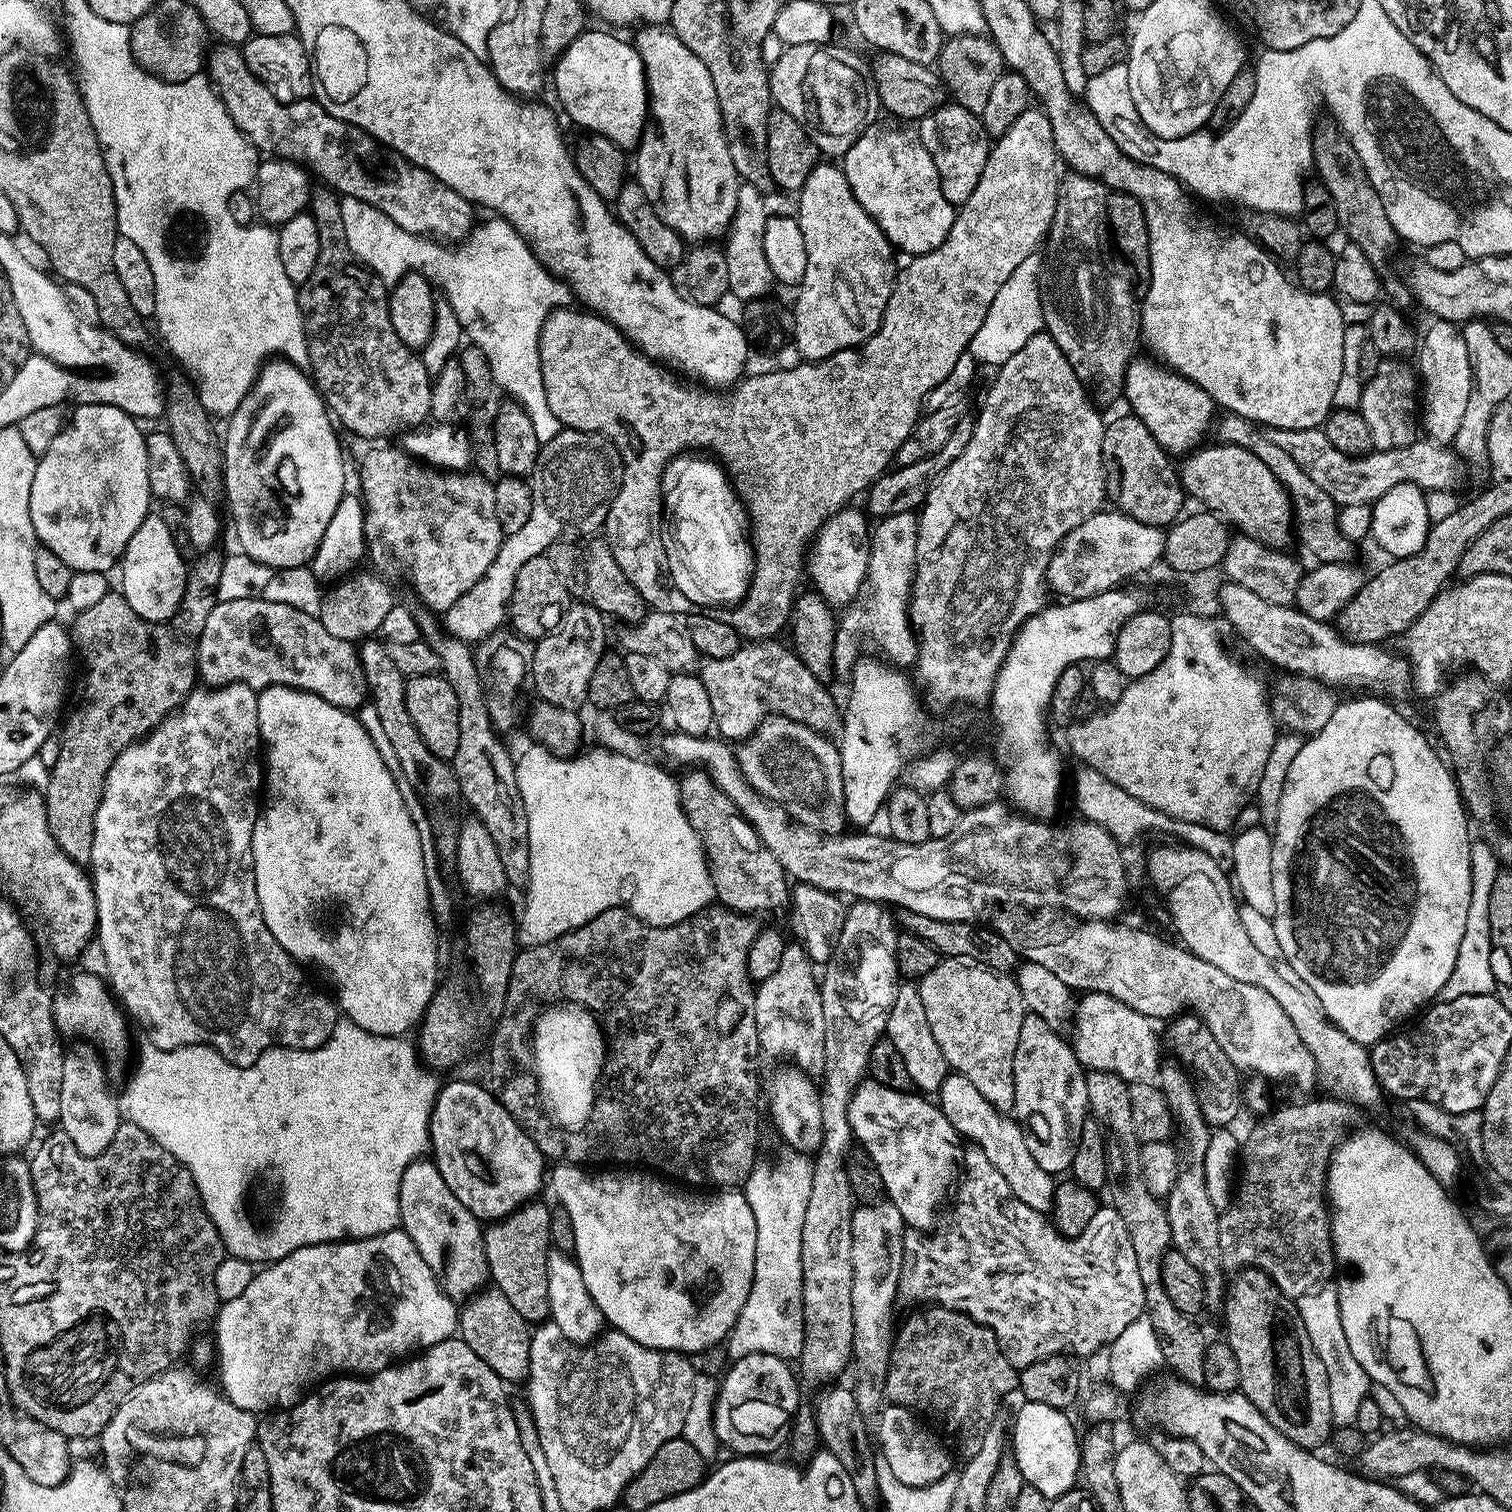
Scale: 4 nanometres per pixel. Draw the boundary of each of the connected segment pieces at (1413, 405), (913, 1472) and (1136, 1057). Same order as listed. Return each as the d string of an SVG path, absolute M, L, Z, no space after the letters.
M1396 358L1381 359L1378 372L1363 383L1358 411L1370 426L1373 449L1398 450L1418 438L1418 376Z
M888 1404L879 1409L879 1416L880 1421L876 1426L874 1424L878 1452L879 1455L886 1458L886 1463L894 1470L894 1477L898 1478L898 1481L904 1482L906 1486L910 1487L930 1486L931 1483L938 1482L947 1472L953 1471L953 1453L931 1427L922 1423L921 1417L917 1416L915 1412L897 1404Z
M1084 992L1074 1004L1074 1027L1071 1029L1073 1032L1072 1036L1070 1035L1070 1043L1081 1068L1093 1072L1109 1072L1129 1084L1150 1084L1159 1077L1162 1063L1160 1044L1156 1041L1156 1032L1152 1026L1154 1024L1151 1019L1118 999L1104 993Z

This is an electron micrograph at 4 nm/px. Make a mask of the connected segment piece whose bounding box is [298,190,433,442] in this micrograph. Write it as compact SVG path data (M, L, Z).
M332 190L313 191L310 201L310 215L314 218L314 222L318 226L318 240L320 249L318 250L318 262L314 262L314 274L310 274L310 278L306 278L304 284L299 285L298 295L300 298L300 313L304 319L304 333L308 339L308 362L310 365L310 376L316 386L316 391L320 397L324 399L324 403L331 415L337 421L340 420L353 432L356 436L361 436L364 440L372 440L368 442L380 442L383 436L396 436L399 432L404 432L407 428L416 428L425 419L431 417L431 394L433 377L428 375L423 359L413 349L406 346L406 342L402 342L402 338L398 338L398 334L394 334L394 326L390 322L390 310L388 309L389 289L384 281L376 277L376 273L366 265L360 263L356 259L356 255L350 250L350 246L346 242L346 226L342 226L342 206L340 205L341 197Z

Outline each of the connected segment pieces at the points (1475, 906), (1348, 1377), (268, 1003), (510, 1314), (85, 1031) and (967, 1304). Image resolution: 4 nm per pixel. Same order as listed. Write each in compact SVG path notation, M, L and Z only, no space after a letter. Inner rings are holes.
M1489 843L1472 844L1472 853L1470 854L1470 874L1472 875L1472 893L1470 894L1470 914L1466 914L1466 930L1462 933L1462 946L1458 946L1458 962L1454 962L1454 974L1450 974L1450 978L1446 978L1446 986L1442 986L1439 994L1440 1000L1453 1000L1454 998L1462 998L1470 994L1486 994L1493 995L1496 991L1496 979L1494 978L1494 970L1490 970L1490 890L1493 889L1494 880L1498 873L1498 861L1496 855L1492 852Z
M1321 1286L1314 1292L1299 1297L1294 1304L1298 1319L1303 1324L1318 1358L1326 1366L1326 1378L1330 1382L1330 1404L1357 1404L1362 1406L1369 1395L1370 1381L1366 1370L1358 1366L1358 1358L1344 1360L1344 1356L1328 1356L1328 1352L1349 1352L1350 1342L1346 1342L1346 1334L1342 1330L1342 1318L1338 1310L1338 1294L1335 1287ZM1352 1388L1352 1392L1348 1392Z
M228 684L225 688L201 687L199 690L192 691L184 700L184 703L180 705L179 709L173 712L171 716L167 716L147 736L137 739L126 750L122 750L122 754L118 754L118 758L110 766L110 770L106 774L104 793L100 799L98 814L94 818L94 850L92 851L92 859L90 861L92 889L96 892L96 909L98 910L96 931L98 933L99 944L102 950L105 951L106 966L108 967L106 980L110 985L111 991L118 997L119 1003L126 1009L127 1015L133 1021L136 1019L148 1031L147 1039L150 1043L158 1046L162 1050L185 1048L188 1044L209 1044L217 1052L223 1054L228 1059L229 1064L235 1064L238 1068L248 1068L265 1050L273 1046L279 1046L281 1048L317 1048L318 1046L322 1046L332 1037L332 1031L338 1023L337 1005L329 997L328 1001L322 993L316 992L315 986L304 977L305 969L297 961L293 960L292 956L286 950L282 950L282 946L278 946L274 934L270 934L270 930L262 918L262 910L258 902L258 890L256 889L256 879L254 878L254 862L252 861L252 835L254 834L258 809L262 804L262 741L260 738L260 723L258 722L257 695L257 689L246 686L245 684Z
M488 1286L479 1294L471 1297L459 1309L458 1312L458 1336L498 1374L501 1380L511 1382L511 1380L523 1381L528 1374L528 1368L532 1365L532 1355L530 1354L530 1342L532 1332L528 1321L514 1310L510 1298L502 1294L494 1286Z
M83 970L77 973L60 993L57 991L52 997L52 1017L57 1032L64 1038L80 1036L76 1038L84 1042L94 1042L95 1047L109 1061L122 1059L128 1052L129 1021L125 1013L118 1007L109 985L101 977Z
M972 1146L972 1160L965 1156L962 1164L972 1176L976 1176L972 1196L968 1196L968 1212L964 1212L964 1220L951 1219L949 1228L940 1230L940 1240L924 1240L924 1244L916 1244L916 1236L912 1236L912 1244L904 1244L898 1295L901 1301L917 1300L920 1306L939 1306L965 1312L971 1320L986 1325L995 1334L1009 1362L1018 1370L1047 1356L1090 1356L1100 1348L1108 1348L1130 1322L1145 1315L1142 1278L1138 1275L1138 1262L1134 1259L1134 1246L1130 1246L1126 1222L1122 1222L1122 1214L1118 1214L1116 1208L1101 1206L1082 1234L1065 1238L1053 1228L1047 1215L1040 1214L1034 1219L1027 1206L1012 1195L1010 1186L1006 1186L1006 1178L998 1174L980 1148ZM1088 1242L1094 1242L1096 1246L1108 1244L1108 1258L1118 1254L1118 1248L1120 1252L1124 1250L1122 1278L1112 1274L1114 1268L1108 1266L1108 1280L1104 1284L1096 1280L1098 1260L1090 1250L1084 1250L1084 1244Z

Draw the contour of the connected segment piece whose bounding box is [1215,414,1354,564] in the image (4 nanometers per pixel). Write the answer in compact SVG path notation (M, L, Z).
M1224 414L1220 417L1222 417L1220 425L1218 425L1219 420L1215 425L1215 428L1217 427L1215 439L1225 444L1237 444L1250 450L1255 456L1262 458L1262 462L1266 462L1266 466L1270 468L1270 474L1274 474L1274 478L1282 482L1282 486L1288 492L1288 497L1292 499L1295 539L1298 544L1300 540L1301 546L1313 556L1313 561L1321 564L1349 563L1353 559L1354 544L1340 533L1337 520L1338 506L1330 498L1330 494L1326 494L1326 490L1321 490L1312 481L1310 474L1306 474L1298 466L1298 462L1294 462L1294 458L1286 454L1286 450L1274 446L1274 442L1270 442L1267 435L1252 421L1231 414Z

